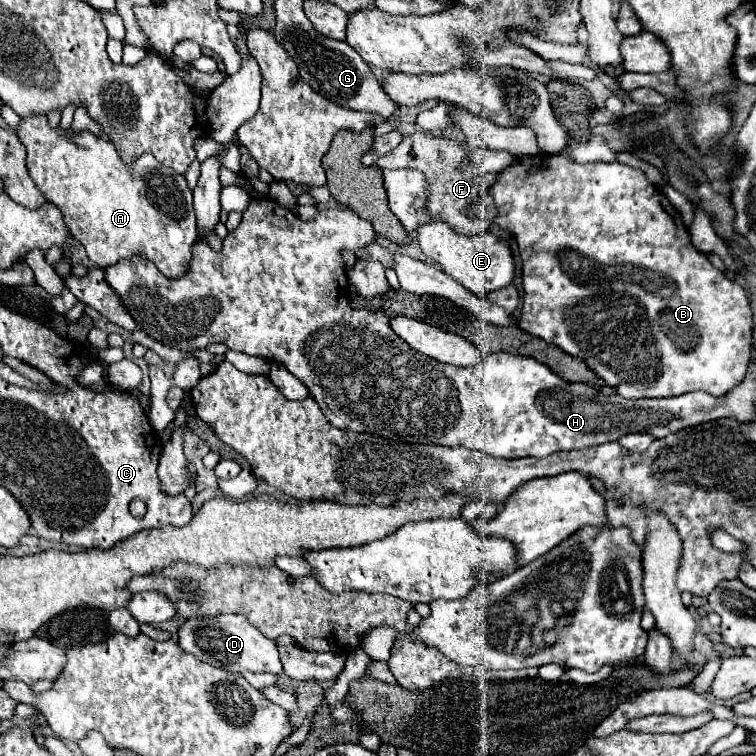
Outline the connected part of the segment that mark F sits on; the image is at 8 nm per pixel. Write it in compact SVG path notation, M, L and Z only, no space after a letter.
M411 133L407 135L391 153L383 155L377 165L387 167L411 167L425 173L431 187L431 197L427 201L429 213L439 221L449 223L451 229L463 235L479 235L491 227L495 221L495 203L491 197L491 181L483 177L483 171L469 161L469 151L463 143L451 139L449 135L431 133Z

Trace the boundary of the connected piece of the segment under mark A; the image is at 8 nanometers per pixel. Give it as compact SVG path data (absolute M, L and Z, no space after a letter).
M41 115L23 119L17 129L17 135L27 149L27 167L31 179L43 191L47 201L63 213L69 233L85 247L89 261L95 267L107 269L123 259L145 255L145 259L153 261L157 269L169 279L187 275L191 247L197 241L197 229L193 213L193 195L183 175L161 165L151 153L143 153L133 165L127 165L119 159L119 153L113 143L103 141L89 131L75 135L71 129L51 129L47 125L47 119Z

